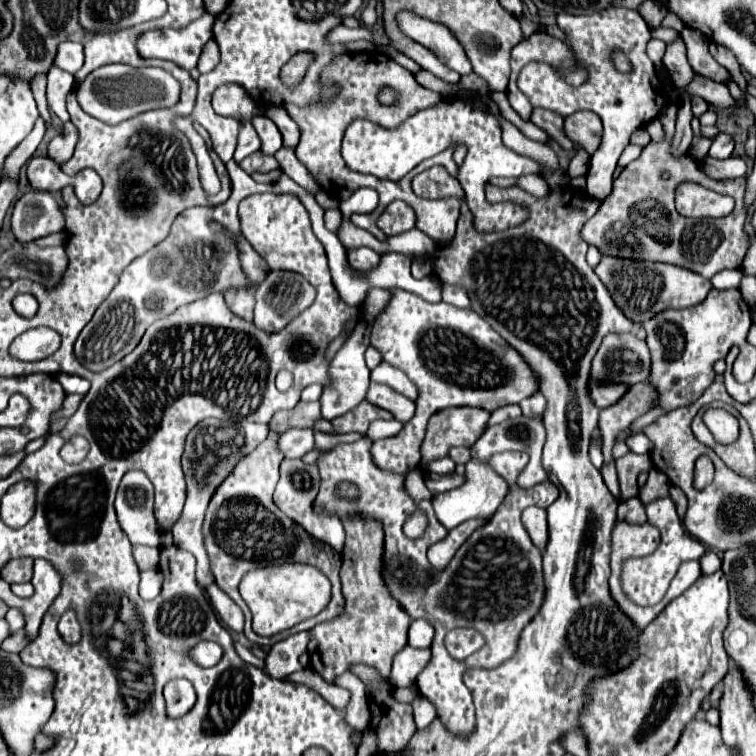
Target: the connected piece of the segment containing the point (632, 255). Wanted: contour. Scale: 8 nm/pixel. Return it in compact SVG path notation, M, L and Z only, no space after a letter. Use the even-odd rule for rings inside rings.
M676 100L666 102L658 120L664 128L662 142L650 142L642 154L630 162L620 176L614 180L612 194L602 200L598 212L584 224L582 236L588 244L600 248L602 254L630 258L630 260L652 260L684 266L702 274L704 278L712 278L716 272L726 268L740 268L744 256L750 246L750 236L744 230L748 206L744 204L746 196L746 178L738 180L714 180L708 178L700 162L690 156L674 156L672 138L674 138L674 122L676 122ZM660 172L670 172L670 178L660 178ZM682 182L696 182L704 188L714 188L718 194L732 196L736 206L724 218L684 218L676 212L674 192Z

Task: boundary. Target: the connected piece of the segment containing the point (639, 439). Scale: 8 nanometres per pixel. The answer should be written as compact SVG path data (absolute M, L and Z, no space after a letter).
M638 432L638 434L628 436L626 438L626 444L636 454L648 454L652 450L652 442L648 440L648 436L644 436L644 432Z

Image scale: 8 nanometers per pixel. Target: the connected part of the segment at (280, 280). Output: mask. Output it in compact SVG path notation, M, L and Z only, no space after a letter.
M272 270L268 272L266 280L262 280L256 286L254 292L256 308L254 308L254 324L266 332L278 332L282 330L294 316L304 312L310 306L310 298L314 298L314 288L304 280L300 274L284 272L284 270Z

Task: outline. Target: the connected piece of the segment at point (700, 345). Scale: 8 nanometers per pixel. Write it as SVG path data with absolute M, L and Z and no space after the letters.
M710 290L704 302L682 310L668 308L642 326L648 334L646 342L652 352L652 376L648 382L660 392L658 406L670 412L696 402L704 394L716 376L712 370L714 362L726 358L732 346L742 348L746 344L752 318L750 306L744 304L740 290Z

